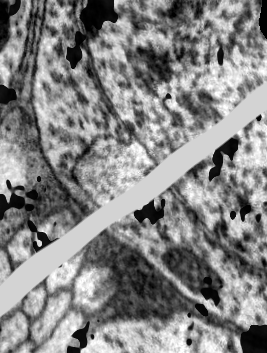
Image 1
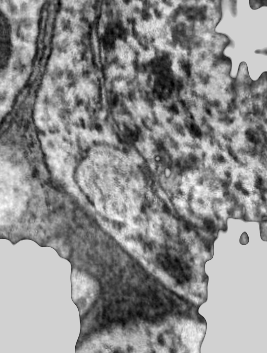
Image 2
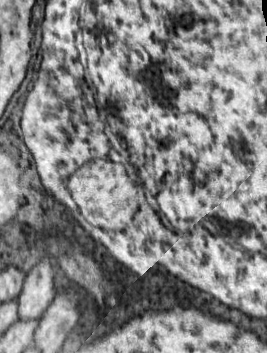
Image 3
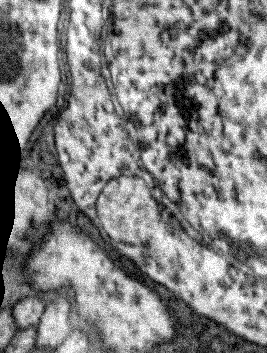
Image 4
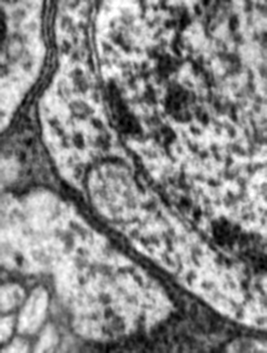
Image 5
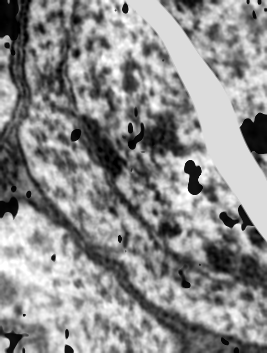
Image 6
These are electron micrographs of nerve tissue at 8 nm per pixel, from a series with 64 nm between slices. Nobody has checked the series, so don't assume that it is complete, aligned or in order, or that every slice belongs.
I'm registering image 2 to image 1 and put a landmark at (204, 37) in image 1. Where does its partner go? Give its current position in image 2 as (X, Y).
(208, 49)

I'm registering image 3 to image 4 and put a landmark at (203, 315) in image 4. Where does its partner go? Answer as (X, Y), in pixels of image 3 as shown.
(191, 284)

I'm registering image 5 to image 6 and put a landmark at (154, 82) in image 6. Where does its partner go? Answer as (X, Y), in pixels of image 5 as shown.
(181, 52)

